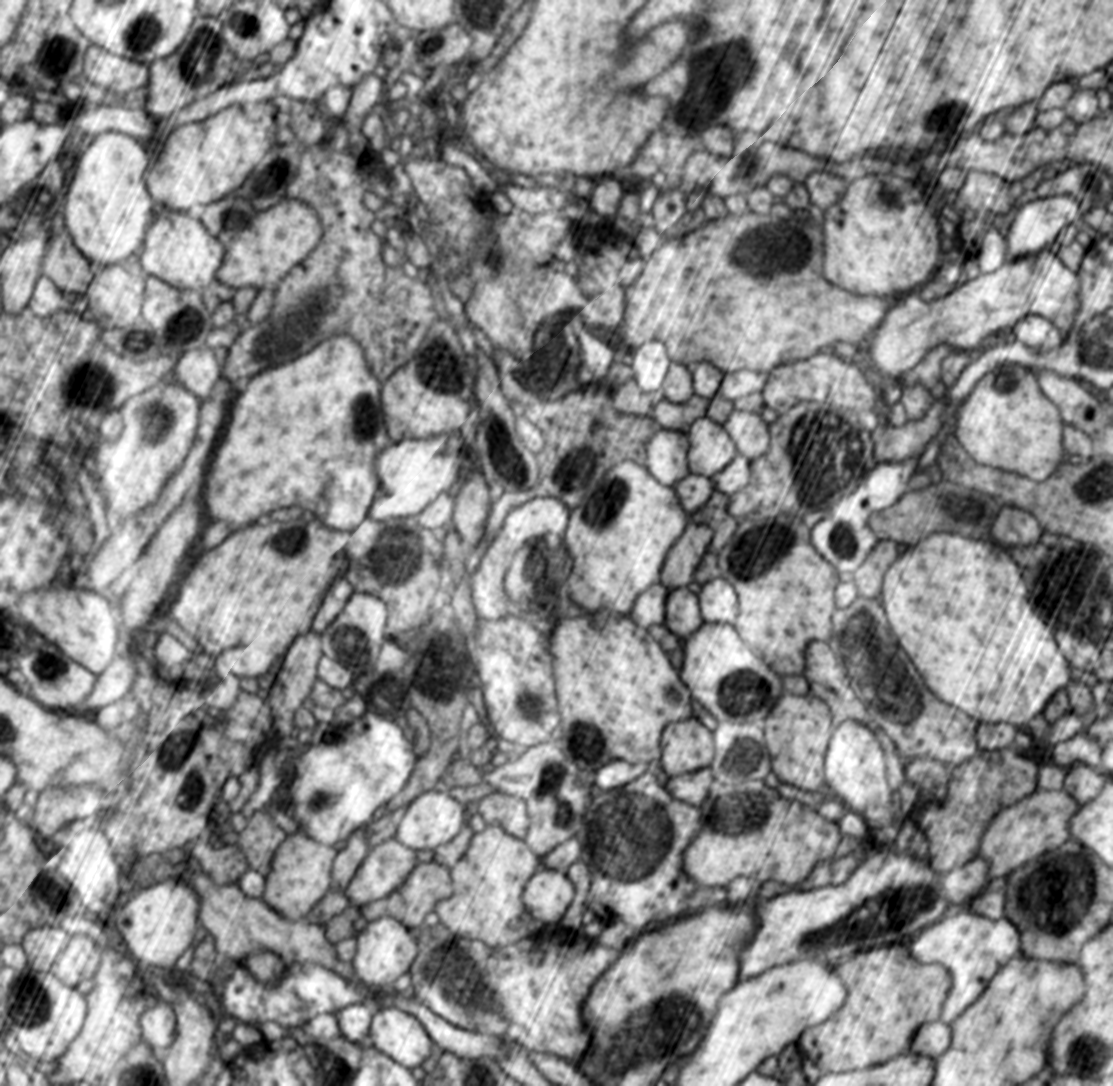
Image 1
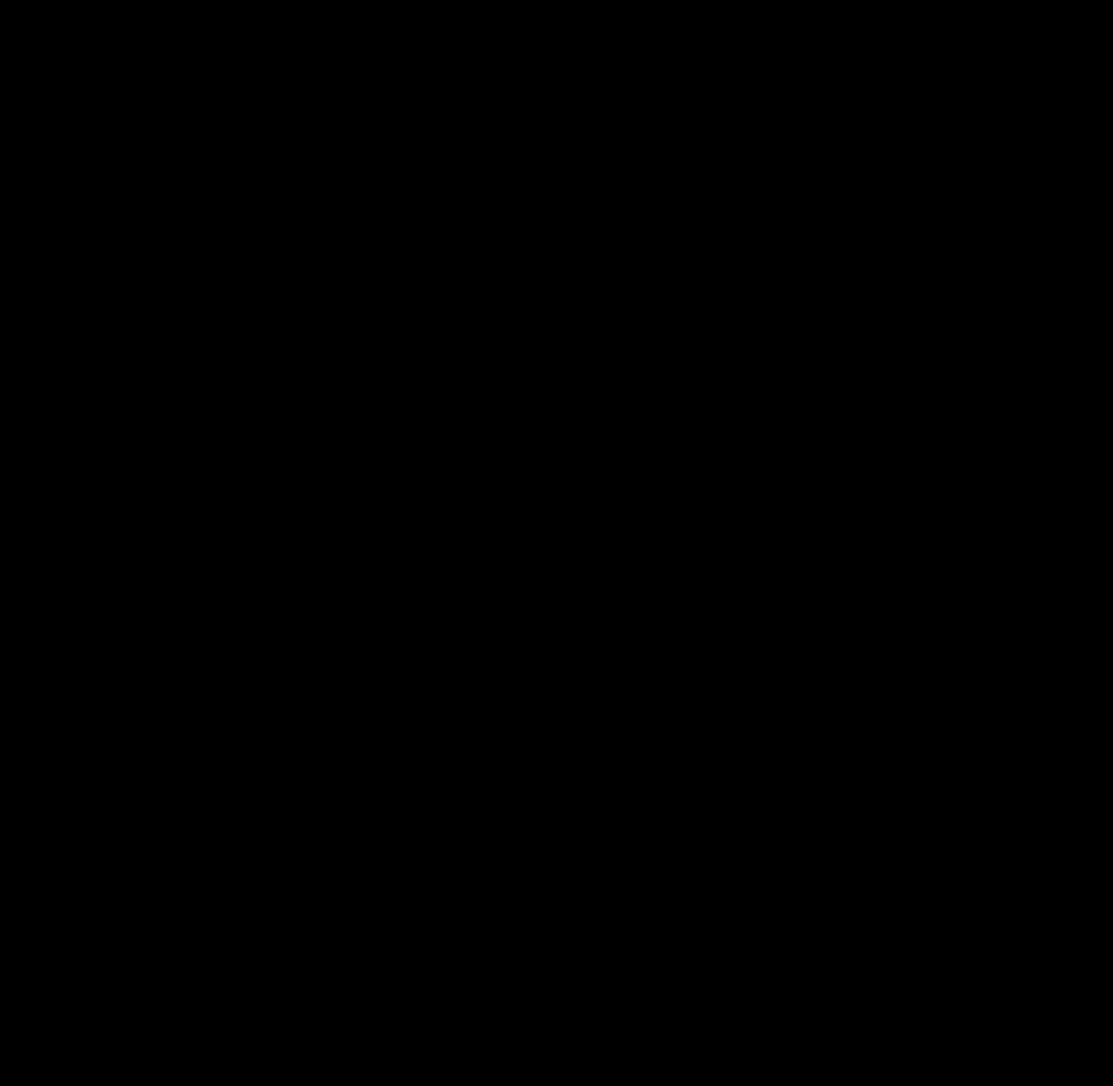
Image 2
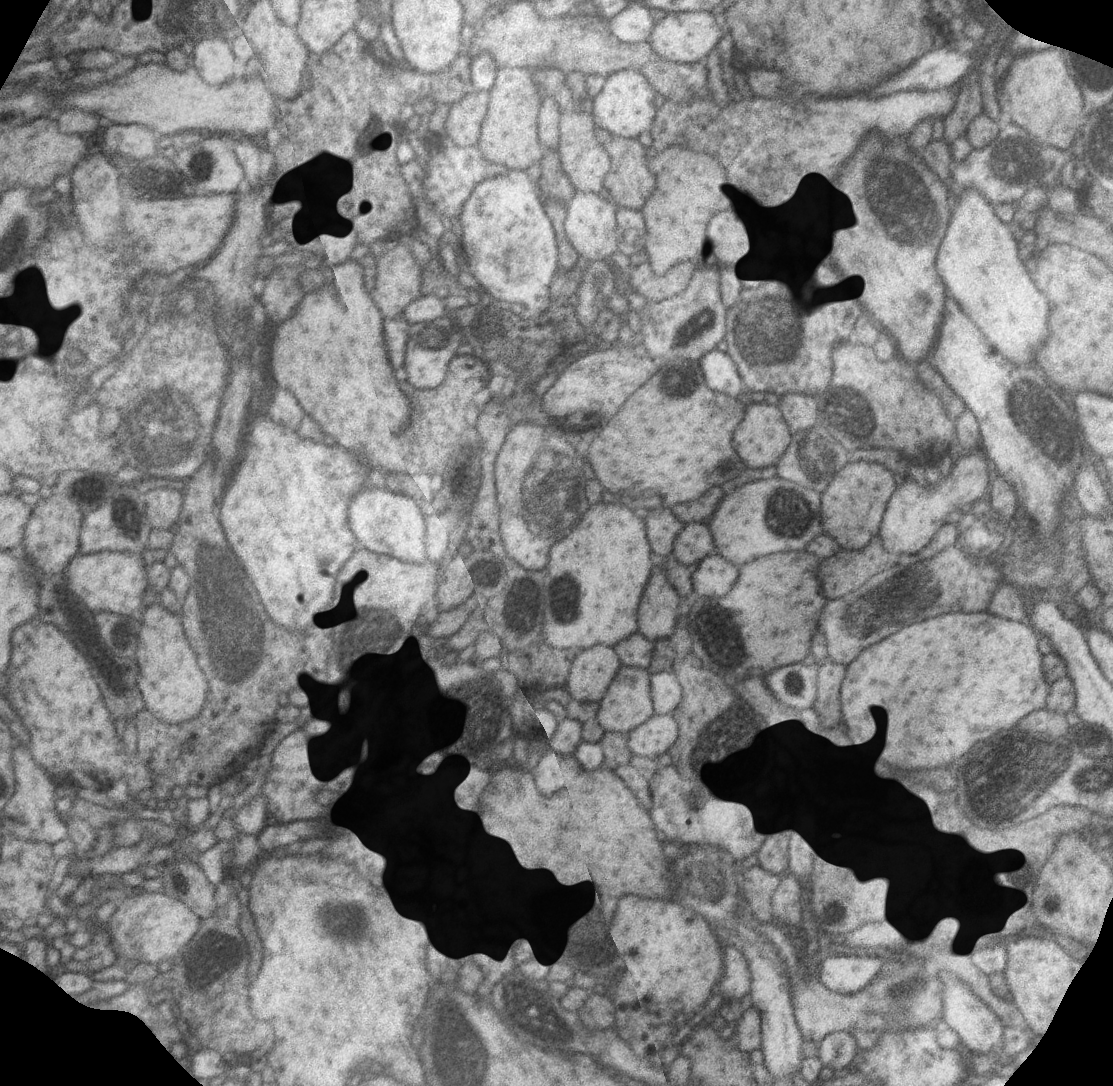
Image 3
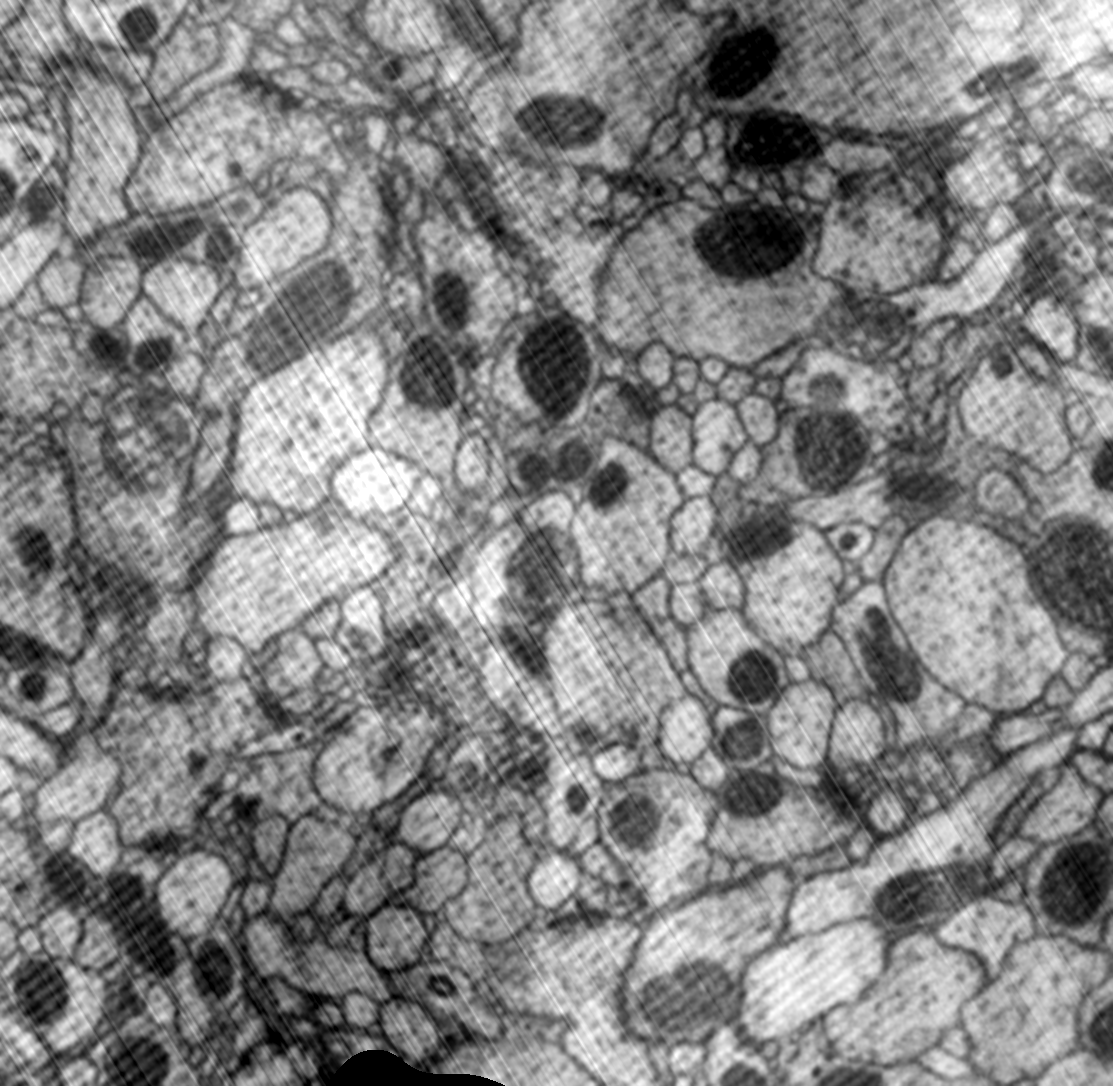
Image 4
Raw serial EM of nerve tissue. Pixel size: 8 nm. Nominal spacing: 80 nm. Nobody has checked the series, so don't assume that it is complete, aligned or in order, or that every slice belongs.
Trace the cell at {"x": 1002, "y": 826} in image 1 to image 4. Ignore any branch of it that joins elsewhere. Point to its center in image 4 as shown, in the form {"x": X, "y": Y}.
{"x": 1070, "y": 806}

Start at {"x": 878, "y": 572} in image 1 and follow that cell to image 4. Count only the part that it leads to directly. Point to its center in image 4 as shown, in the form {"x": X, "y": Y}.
{"x": 872, "y": 566}

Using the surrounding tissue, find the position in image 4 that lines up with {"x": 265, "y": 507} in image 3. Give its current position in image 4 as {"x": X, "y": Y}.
{"x": 272, "y": 429}

